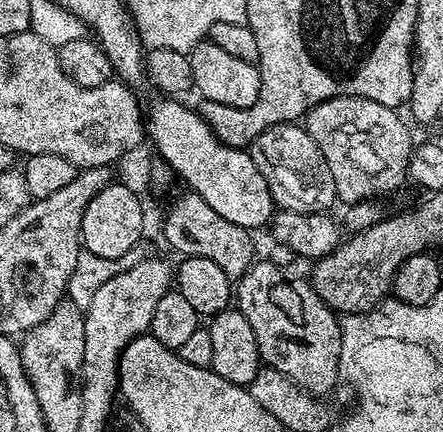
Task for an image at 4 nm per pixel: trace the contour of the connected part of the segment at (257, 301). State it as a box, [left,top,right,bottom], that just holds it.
[236,259,341,399]

